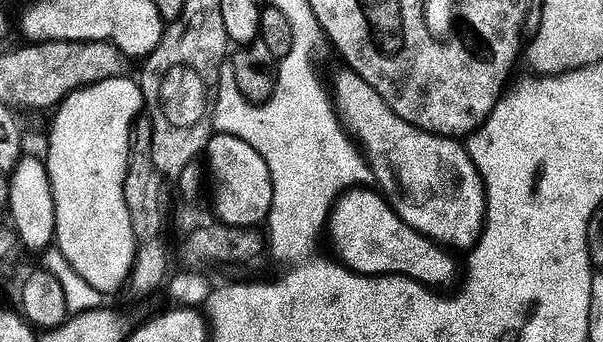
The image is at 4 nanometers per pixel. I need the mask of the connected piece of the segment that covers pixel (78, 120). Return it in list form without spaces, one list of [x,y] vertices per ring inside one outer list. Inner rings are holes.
[[[118,78],[114,80],[102,81],[100,84],[89,85],[87,88],[80,88],[79,91],[72,92],[54,113],[55,121],[51,124],[51,149],[45,155],[45,163],[49,178],[52,180],[53,201],[56,203],[56,232],[55,241],[57,249],[65,259],[71,263],[71,268],[88,284],[91,288],[96,288],[99,292],[115,292],[119,287],[126,285],[131,278],[131,271],[135,265],[135,246],[137,237],[133,232],[133,224],[130,222],[129,208],[125,202],[125,184],[127,168],[131,166],[131,129],[135,121],[139,119],[144,111],[143,94],[140,85],[133,79]]]

